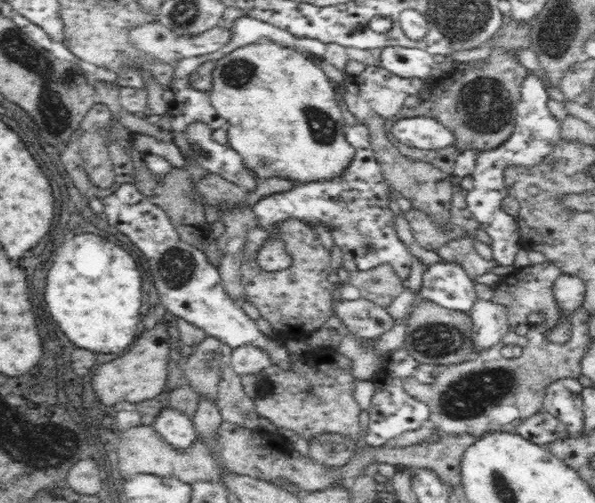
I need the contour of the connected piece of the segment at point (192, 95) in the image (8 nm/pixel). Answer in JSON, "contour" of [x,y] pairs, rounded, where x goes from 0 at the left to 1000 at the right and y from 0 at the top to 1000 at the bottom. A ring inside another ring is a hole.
{"contour":[[[319,153],[289,161],[274,177],[272,191],[281,207],[281,223],[289,229],[286,245],[291,260],[308,260],[319,245],[329,241],[350,245],[358,256],[373,254],[373,258],[382,258],[383,247],[356,211],[350,179],[328,175]]]}

